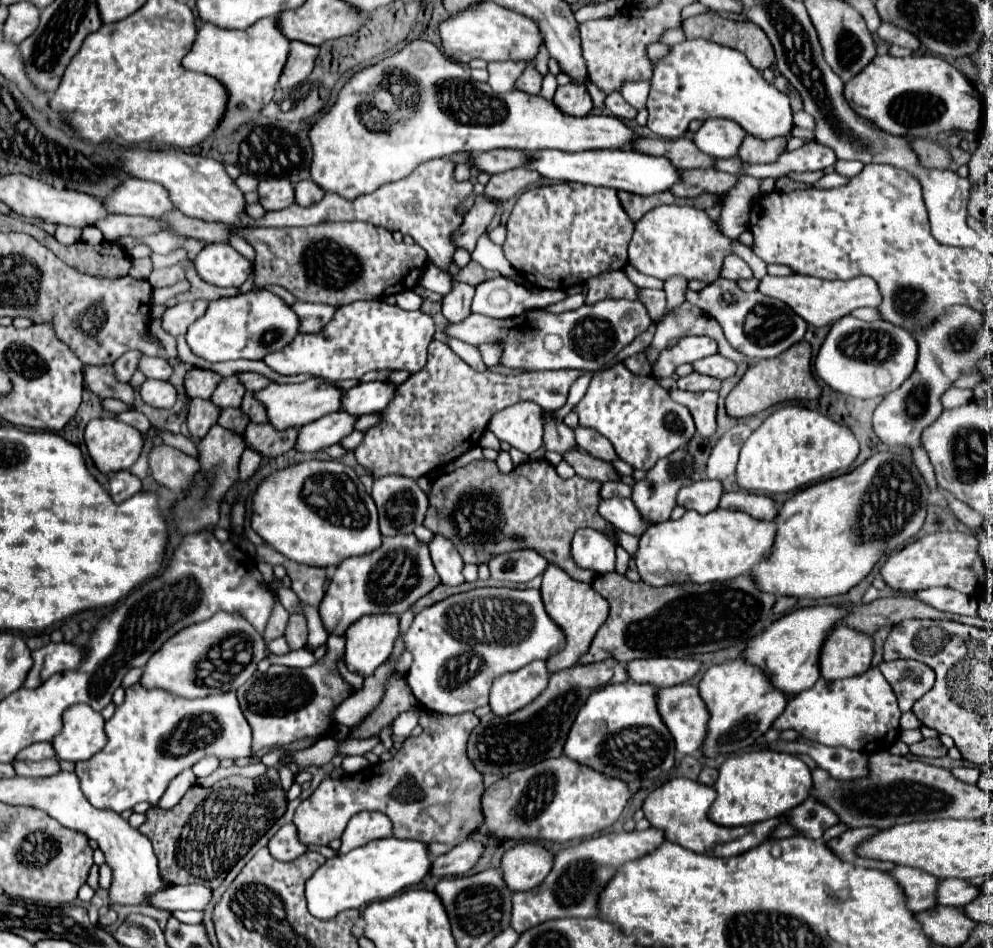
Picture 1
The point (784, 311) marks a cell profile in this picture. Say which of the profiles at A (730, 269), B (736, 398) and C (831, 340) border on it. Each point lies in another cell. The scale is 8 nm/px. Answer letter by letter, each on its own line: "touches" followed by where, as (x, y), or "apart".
A: touches (728, 279)
B: touches (779, 354)
C: apart

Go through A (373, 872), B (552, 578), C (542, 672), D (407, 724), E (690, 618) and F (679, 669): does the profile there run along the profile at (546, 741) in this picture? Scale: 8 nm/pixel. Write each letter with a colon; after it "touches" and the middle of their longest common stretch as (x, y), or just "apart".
A: apart
B: touches (564, 669)
C: touches (528, 703)
D: apart
E: touches (602, 660)
F: touches (627, 671)

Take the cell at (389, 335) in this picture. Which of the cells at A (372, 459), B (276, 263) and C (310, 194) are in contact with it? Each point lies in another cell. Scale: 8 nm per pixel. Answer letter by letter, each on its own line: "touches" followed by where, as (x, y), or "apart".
A: touches (426, 358)
B: touches (360, 300)
C: apart

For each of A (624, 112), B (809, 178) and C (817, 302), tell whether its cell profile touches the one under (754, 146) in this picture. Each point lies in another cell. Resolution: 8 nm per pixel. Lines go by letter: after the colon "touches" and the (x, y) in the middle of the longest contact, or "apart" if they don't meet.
A: apart
B: apart
C: apart

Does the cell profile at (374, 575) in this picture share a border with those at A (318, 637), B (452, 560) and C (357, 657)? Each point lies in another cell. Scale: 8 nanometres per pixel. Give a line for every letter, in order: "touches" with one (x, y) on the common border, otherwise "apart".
A: touches (321, 621)
B: touches (433, 564)
C: touches (368, 615)

